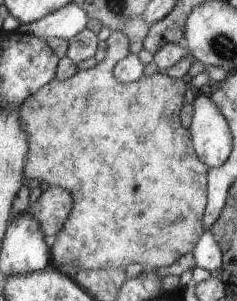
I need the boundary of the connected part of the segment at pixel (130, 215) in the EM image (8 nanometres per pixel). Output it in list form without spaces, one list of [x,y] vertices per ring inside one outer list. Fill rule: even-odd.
[[[112,31],[110,37],[106,40],[108,53],[103,61],[88,69],[79,70],[76,75],[64,81],[53,80],[45,87],[40,87],[36,94],[29,97],[22,103],[20,111],[20,123],[22,129],[28,135],[28,154],[24,163],[24,177],[28,179],[38,179],[40,182],[48,183],[49,186],[58,186],[68,189],[72,195],[71,214],[68,215],[67,223],[56,233],[54,245],[52,245],[52,263],[53,266],[64,275],[70,275],[72,279],[79,274],[81,270],[98,270],[104,267],[124,267],[130,264],[140,264],[145,270],[157,270],[161,267],[168,267],[176,263],[180,257],[186,253],[192,252],[199,243],[204,229],[202,229],[202,213],[206,206],[206,173],[208,167],[200,161],[199,155],[196,155],[194,144],[192,143],[189,129],[184,127],[180,119],[180,111],[184,107],[184,95],[188,91],[188,85],[182,79],[176,79],[165,73],[159,72],[151,77],[143,77],[133,83],[118,83],[112,75],[112,67],[108,67],[108,61],[114,61],[118,57],[118,45],[131,45],[128,37],[120,31]]]

